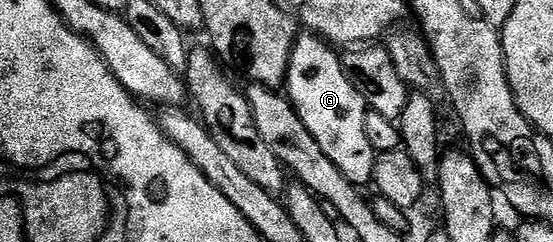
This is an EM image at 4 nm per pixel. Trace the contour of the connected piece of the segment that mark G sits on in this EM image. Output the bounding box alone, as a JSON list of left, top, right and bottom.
[284,30,378,186]

